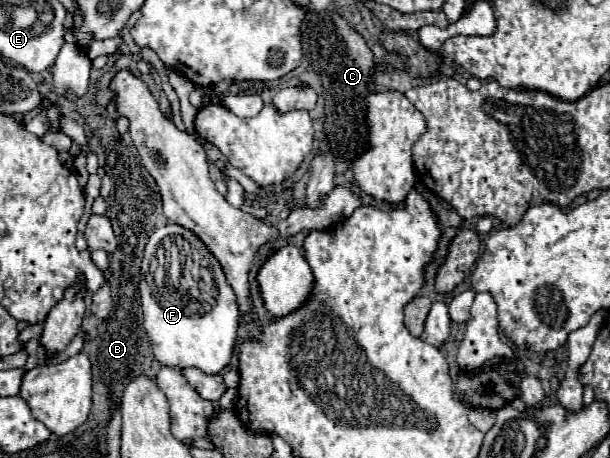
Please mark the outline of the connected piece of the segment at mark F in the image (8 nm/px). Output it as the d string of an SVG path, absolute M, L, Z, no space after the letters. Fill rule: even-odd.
M167 224L157 228L145 246L141 262L143 324L155 358L173 368L199 368L213 376L229 366L237 342L239 308L217 258L187 228Z

